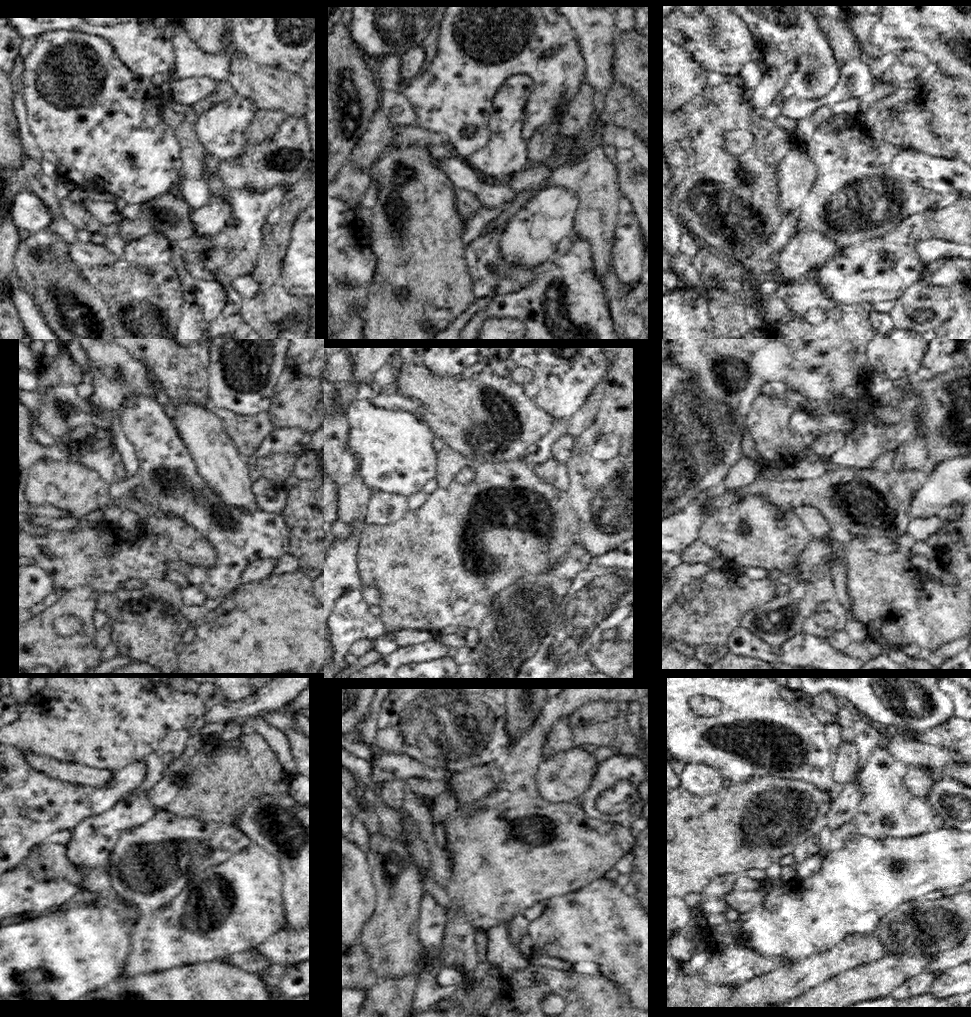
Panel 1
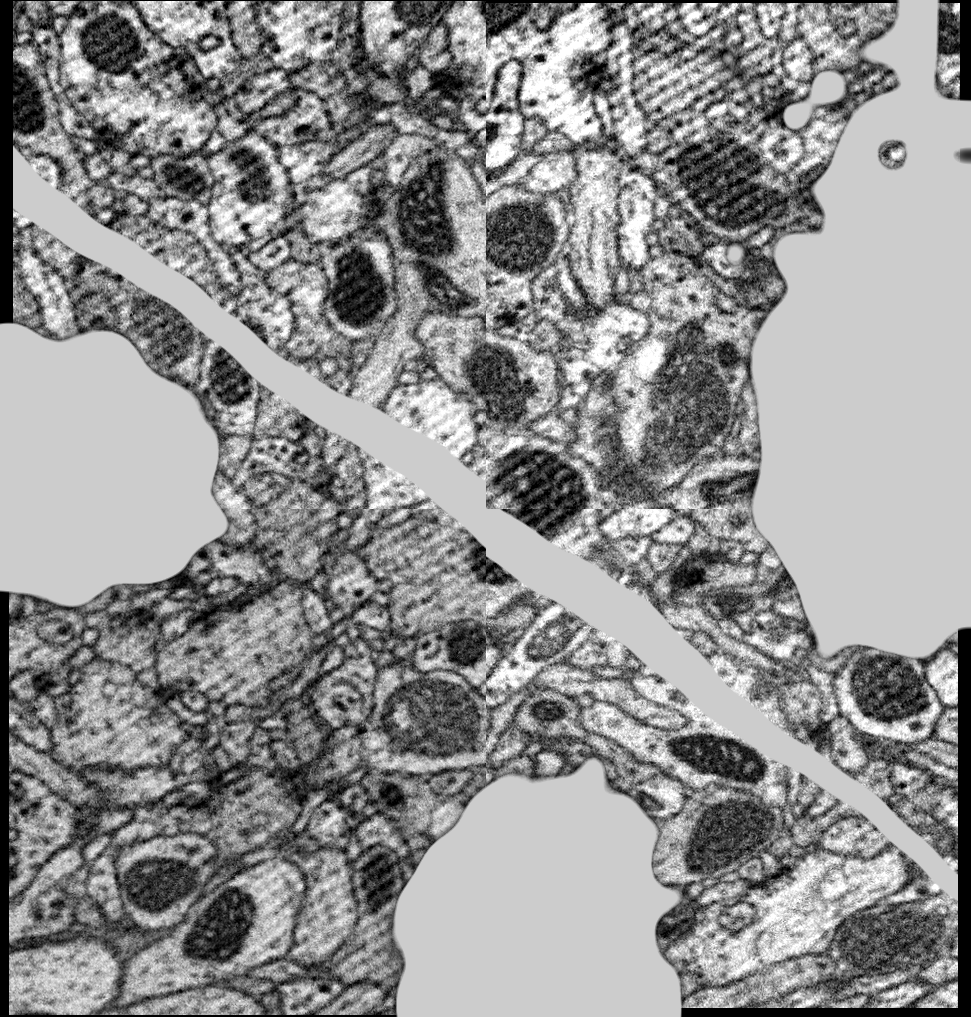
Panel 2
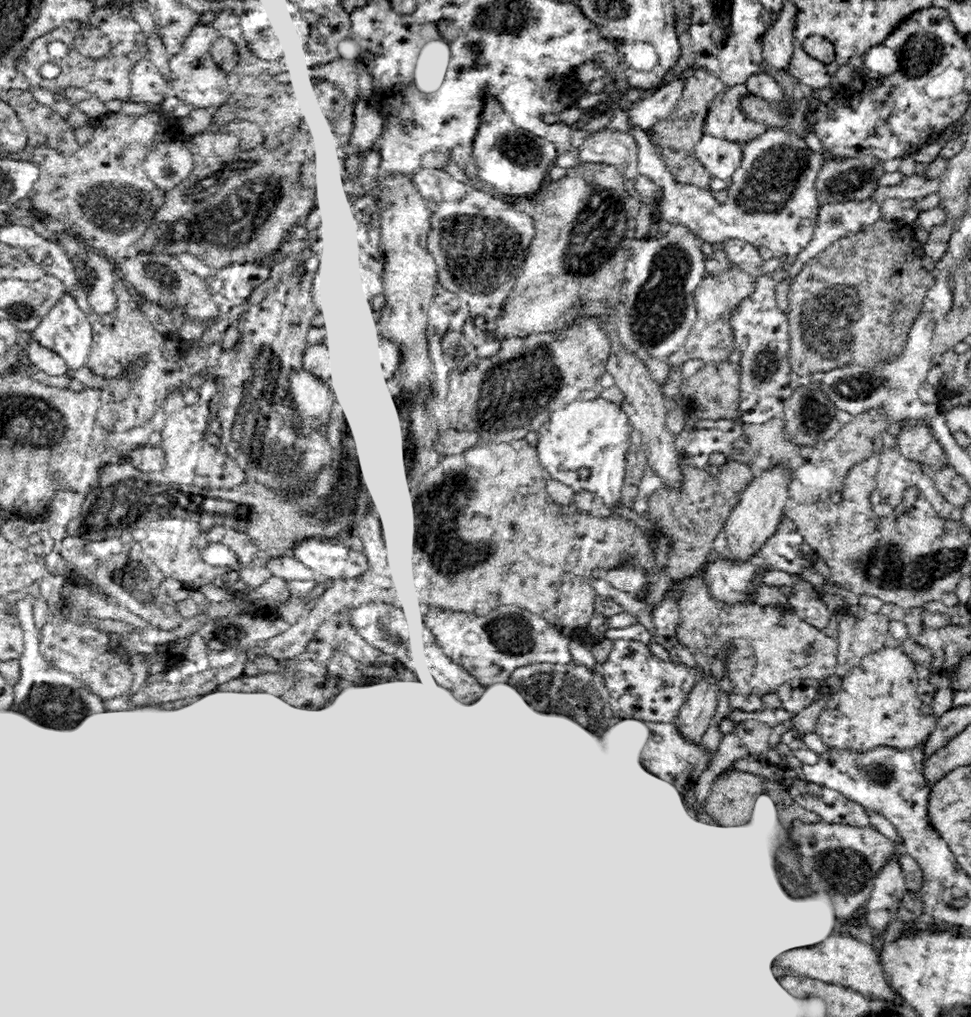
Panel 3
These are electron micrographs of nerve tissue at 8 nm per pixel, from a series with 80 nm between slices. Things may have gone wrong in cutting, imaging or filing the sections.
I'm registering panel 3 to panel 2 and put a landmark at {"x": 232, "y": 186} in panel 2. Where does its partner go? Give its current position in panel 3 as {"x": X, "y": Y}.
{"x": 790, "y": 191}

